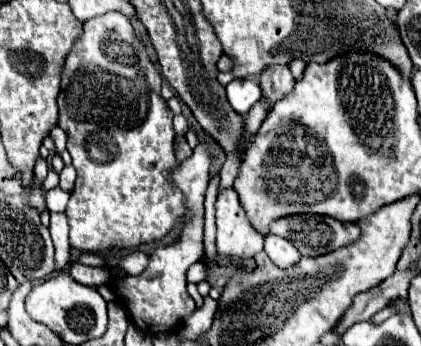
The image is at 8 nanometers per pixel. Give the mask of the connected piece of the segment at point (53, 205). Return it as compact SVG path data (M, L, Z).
M60 187L50 189L50 191L46 193L46 207L48 207L48 211L50 211L50 213L62 213L62 211L66 209L68 197L70 197L70 195L68 195L66 191L62 191Z

